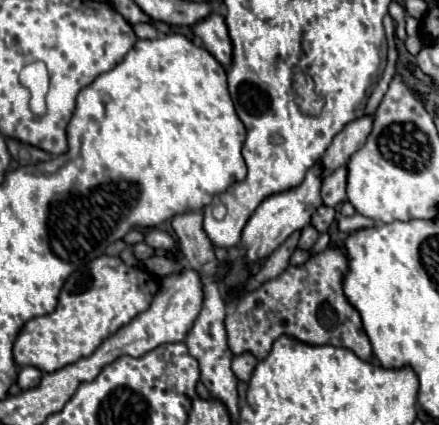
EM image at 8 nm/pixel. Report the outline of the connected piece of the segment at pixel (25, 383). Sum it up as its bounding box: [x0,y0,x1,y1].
[18,366,42,390]

